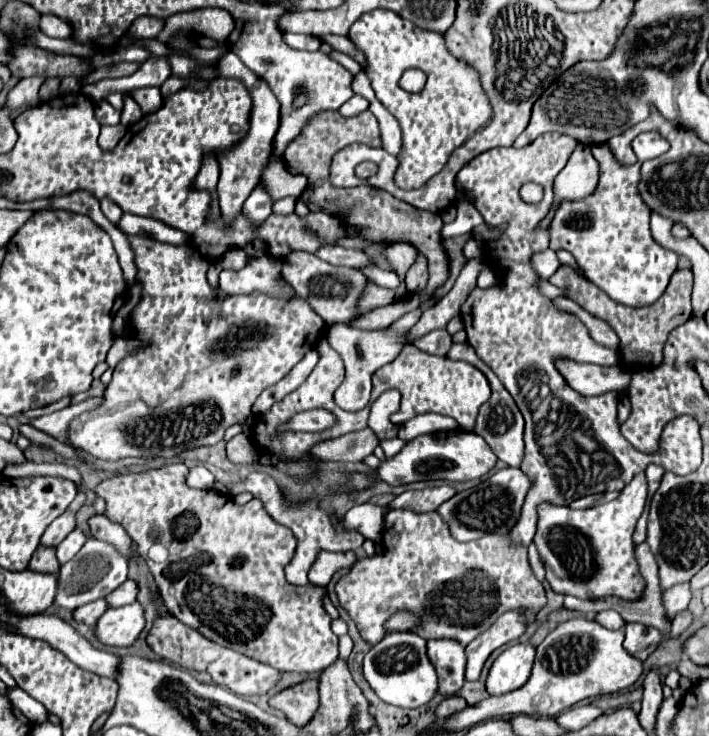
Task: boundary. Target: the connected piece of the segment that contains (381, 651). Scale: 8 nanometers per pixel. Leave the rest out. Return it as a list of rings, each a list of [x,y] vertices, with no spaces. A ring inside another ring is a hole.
[[[391,633],[365,655],[363,675],[385,703],[413,709],[427,705],[437,695],[437,673],[427,657],[425,643],[427,641],[415,633]]]

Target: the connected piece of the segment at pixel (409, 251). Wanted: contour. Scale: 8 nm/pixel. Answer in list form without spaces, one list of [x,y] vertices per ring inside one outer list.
[[[407,242],[389,243],[385,245],[383,254],[388,263],[397,271],[399,279],[405,279],[405,273],[409,271],[409,267],[415,261],[415,255],[418,255],[418,250]]]

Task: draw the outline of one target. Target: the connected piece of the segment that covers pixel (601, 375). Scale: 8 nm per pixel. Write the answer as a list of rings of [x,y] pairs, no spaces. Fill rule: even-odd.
[[[559,361],[565,381],[581,395],[603,395],[609,391],[625,393],[631,385],[631,371],[625,367],[601,367],[575,361]]]

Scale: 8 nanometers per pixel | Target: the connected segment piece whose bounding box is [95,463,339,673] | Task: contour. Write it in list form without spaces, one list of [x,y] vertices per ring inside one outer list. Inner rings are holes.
[[[173,463],[161,469],[115,475],[95,487],[97,497],[103,497],[107,503],[105,515],[123,525],[129,537],[139,545],[139,553],[147,559],[167,611],[207,639],[275,669],[303,673],[319,673],[327,669],[327,665],[335,663],[335,657],[339,657],[337,635],[331,631],[331,617],[323,607],[327,589],[313,585],[295,587],[287,583],[283,569],[293,559],[297,547],[291,529],[275,523],[259,499],[237,505],[229,495],[221,495],[215,489],[189,487],[187,473],[187,465]],[[155,543],[169,551],[163,563],[155,563],[147,557]],[[211,585],[221,587],[225,595],[211,595]]]

